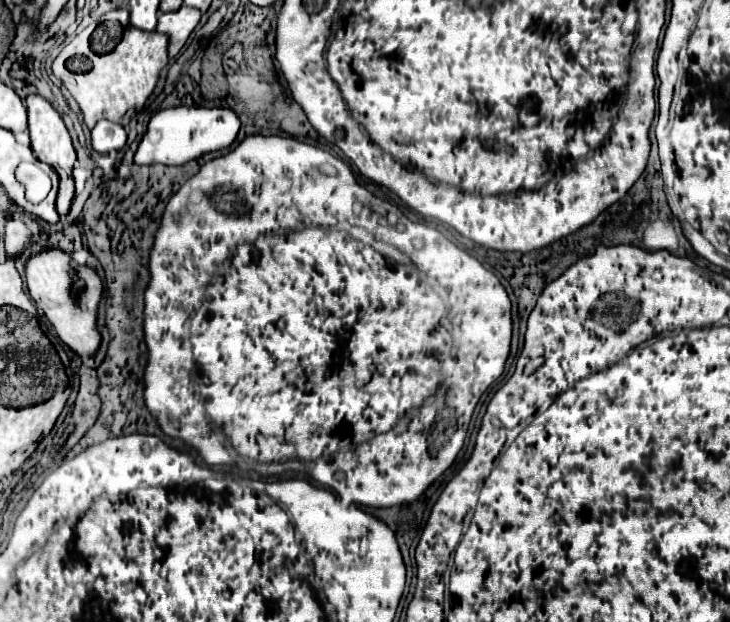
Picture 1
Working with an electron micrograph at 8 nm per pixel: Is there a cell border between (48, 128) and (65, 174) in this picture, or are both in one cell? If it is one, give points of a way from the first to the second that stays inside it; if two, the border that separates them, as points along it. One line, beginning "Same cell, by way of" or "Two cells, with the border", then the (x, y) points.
Same cell, by way of (66, 170)

